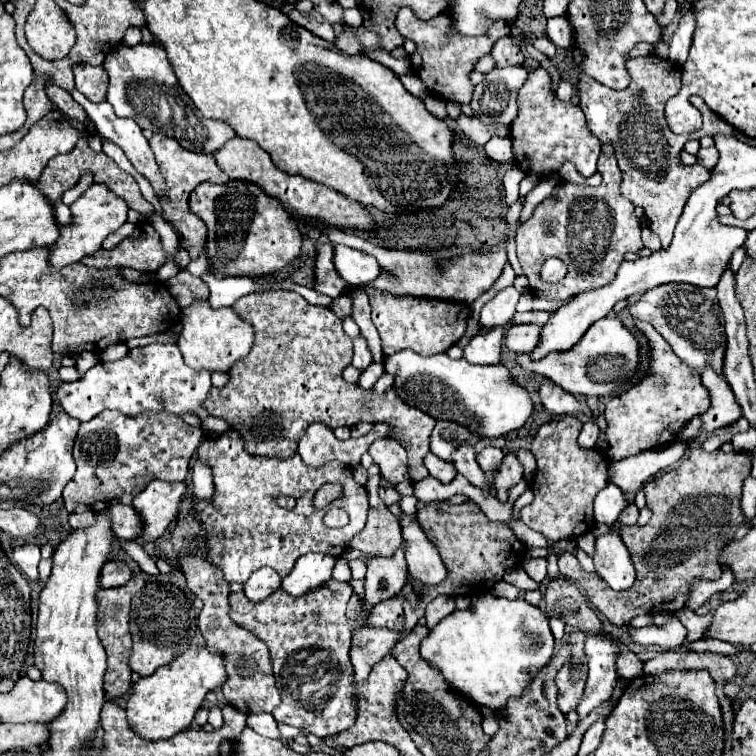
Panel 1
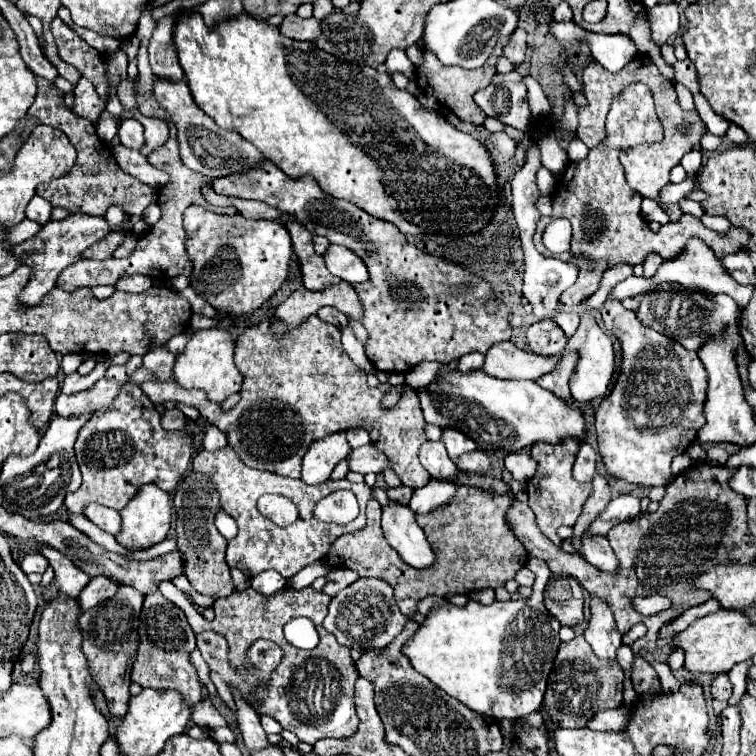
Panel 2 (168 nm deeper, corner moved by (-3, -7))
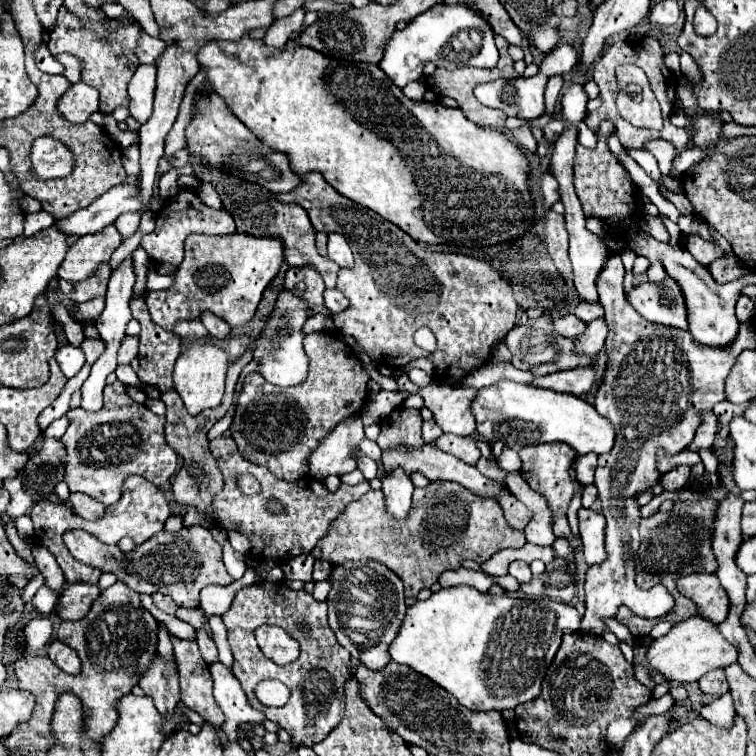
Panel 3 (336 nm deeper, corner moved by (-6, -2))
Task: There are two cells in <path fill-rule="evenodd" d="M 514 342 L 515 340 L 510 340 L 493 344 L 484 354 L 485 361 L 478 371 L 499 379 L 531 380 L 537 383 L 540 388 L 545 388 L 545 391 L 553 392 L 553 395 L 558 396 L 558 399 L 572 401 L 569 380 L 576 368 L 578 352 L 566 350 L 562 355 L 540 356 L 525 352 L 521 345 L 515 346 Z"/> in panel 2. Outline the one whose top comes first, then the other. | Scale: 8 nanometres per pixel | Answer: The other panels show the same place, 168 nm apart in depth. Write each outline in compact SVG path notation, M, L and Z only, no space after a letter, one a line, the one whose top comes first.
M510 340L493 344L486 354L484 354L485 361L483 362L483 366L478 368L478 371L499 379L525 379L535 381L539 376L543 376L547 372L551 372L553 368L556 368L560 355L540 356L535 353L527 353L522 349L521 345L518 344L518 346L515 346L513 344L514 342L515 340Z
M566 350L564 354L560 355L556 368L543 376L539 376L534 382L540 388L545 388L545 391L553 392L553 395L558 396L558 399L572 401L569 380L575 371L577 361L578 352Z

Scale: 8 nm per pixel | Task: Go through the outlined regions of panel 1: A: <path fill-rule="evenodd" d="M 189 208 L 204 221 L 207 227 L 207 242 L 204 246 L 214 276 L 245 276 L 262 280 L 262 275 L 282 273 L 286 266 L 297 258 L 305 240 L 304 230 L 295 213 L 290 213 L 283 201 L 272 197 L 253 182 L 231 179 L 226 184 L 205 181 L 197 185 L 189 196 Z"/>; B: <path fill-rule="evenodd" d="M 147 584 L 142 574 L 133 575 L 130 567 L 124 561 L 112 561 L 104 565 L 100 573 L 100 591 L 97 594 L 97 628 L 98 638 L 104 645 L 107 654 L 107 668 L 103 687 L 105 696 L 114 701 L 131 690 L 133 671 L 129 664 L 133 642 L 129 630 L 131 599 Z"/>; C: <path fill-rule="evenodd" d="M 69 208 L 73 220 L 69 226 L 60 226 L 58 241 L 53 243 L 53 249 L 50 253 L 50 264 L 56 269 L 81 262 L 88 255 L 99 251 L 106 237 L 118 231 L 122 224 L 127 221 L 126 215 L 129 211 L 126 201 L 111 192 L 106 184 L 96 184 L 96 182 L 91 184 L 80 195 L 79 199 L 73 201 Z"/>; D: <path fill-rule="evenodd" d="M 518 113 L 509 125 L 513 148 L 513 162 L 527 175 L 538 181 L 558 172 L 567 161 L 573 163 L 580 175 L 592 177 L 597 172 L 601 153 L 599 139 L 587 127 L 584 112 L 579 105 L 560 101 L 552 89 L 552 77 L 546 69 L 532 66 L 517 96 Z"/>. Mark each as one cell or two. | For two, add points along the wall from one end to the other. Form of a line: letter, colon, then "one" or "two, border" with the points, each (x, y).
A: one
B: two, border (133, 575), (120, 586), (101, 588)
C: one
D: one

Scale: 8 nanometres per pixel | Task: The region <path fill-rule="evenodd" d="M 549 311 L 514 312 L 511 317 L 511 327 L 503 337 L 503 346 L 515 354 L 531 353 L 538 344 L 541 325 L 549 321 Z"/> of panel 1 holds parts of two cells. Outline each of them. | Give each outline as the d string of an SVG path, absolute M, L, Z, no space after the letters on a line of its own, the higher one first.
M528 311L527 313L514 312L511 317L511 325L522 325L522 324L533 324L533 325L544 325L549 321L551 312L549 311Z
M533 324L511 325L503 337L503 346L515 354L531 353L538 344L541 326Z

